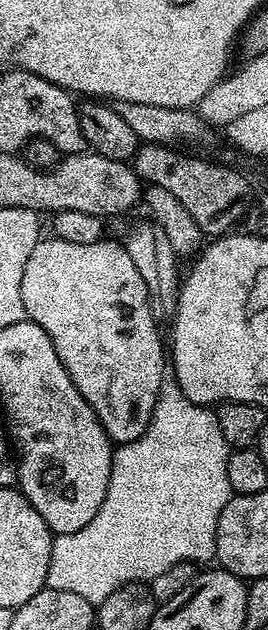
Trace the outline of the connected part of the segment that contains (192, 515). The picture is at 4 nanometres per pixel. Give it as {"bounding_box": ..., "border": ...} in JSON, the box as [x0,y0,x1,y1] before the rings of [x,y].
{"bounding_box":[46,377,233,604],"border":[[[164,377],[153,416],[143,435],[114,447],[109,488],[105,500],[101,500],[101,508],[97,508],[97,516],[93,516],[85,528],[58,535],[52,541],[46,589],[73,592],[98,604],[109,596],[109,592],[117,592],[117,588],[130,582],[151,583],[178,562],[210,563],[215,557],[221,508],[225,508],[233,496],[227,471],[231,452],[232,447],[227,445],[225,436],[221,436],[215,410],[193,404],[193,400],[181,392],[174,377]]]}

